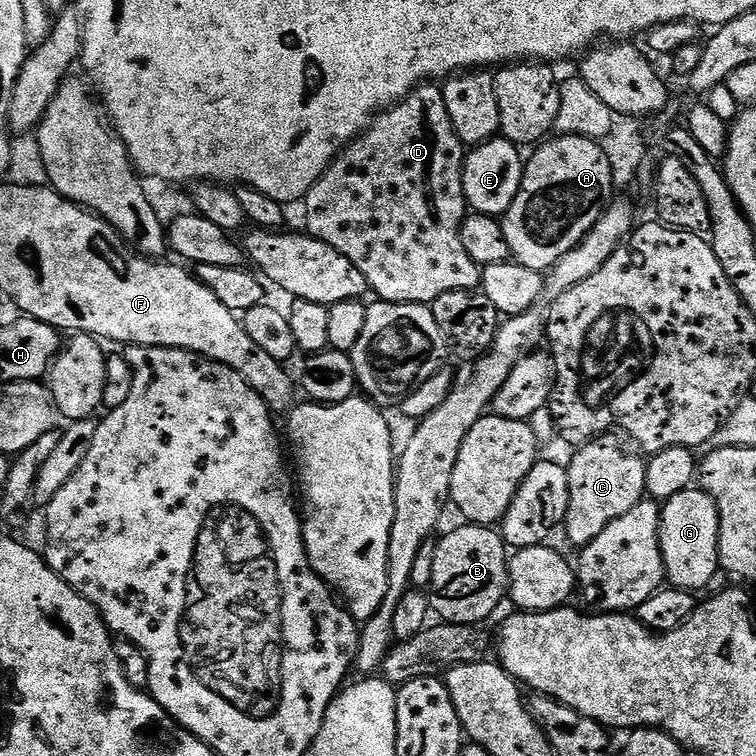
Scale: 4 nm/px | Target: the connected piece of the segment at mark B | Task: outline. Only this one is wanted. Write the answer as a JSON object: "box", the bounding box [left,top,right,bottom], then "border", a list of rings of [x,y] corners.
{"box":[430,523,509,625],"border":[[[465,523],[464,528],[456,528],[445,534],[436,544],[434,554],[434,574],[430,585],[430,608],[436,612],[441,621],[450,624],[479,625],[480,620],[492,616],[496,607],[508,596],[508,562],[509,549],[504,543],[504,537],[492,526]]]}

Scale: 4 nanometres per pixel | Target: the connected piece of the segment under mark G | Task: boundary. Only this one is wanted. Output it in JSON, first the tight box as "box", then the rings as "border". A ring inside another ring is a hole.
{"box":[660,486,721,594],"border":[[[693,486],[682,490],[682,494],[674,494],[674,498],[663,501],[660,509],[660,553],[664,559],[664,575],[667,583],[673,588],[684,588],[687,592],[696,594],[699,593],[699,588],[704,588],[712,579],[715,578],[716,572],[721,571],[720,566],[720,515],[718,514],[718,506],[716,500],[711,494],[705,492],[703,488],[699,486]]]}

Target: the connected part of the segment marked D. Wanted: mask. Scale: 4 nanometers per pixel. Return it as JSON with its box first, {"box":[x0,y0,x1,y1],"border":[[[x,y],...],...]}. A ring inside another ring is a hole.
{"box":[306,82,481,305],"border":[[[425,82],[404,97],[399,104],[379,113],[376,119],[337,155],[332,164],[324,171],[320,181],[309,190],[306,197],[308,204],[307,235],[316,240],[326,242],[326,246],[334,246],[338,254],[350,258],[358,270],[362,270],[362,278],[366,278],[369,289],[377,292],[379,299],[386,304],[426,304],[431,305],[442,294],[447,292],[466,292],[481,287],[481,265],[475,264],[466,254],[466,246],[462,246],[460,227],[464,225],[464,217],[469,211],[467,200],[464,199],[464,161],[466,159],[466,145],[460,141],[454,130],[454,122],[450,122],[450,114],[446,110],[444,90],[439,83]]]}

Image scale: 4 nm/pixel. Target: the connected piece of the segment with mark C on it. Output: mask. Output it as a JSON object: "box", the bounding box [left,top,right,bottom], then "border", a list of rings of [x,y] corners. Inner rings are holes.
{"box":[562,434,645,546],"border":[[[605,434],[583,445],[572,464],[567,465],[570,502],[562,532],[568,535],[570,543],[577,546],[594,542],[594,538],[598,538],[598,534],[602,534],[602,530],[614,522],[614,518],[622,518],[622,514],[634,510],[634,506],[645,499],[645,457],[635,451],[627,452],[614,437],[615,435]]]}

